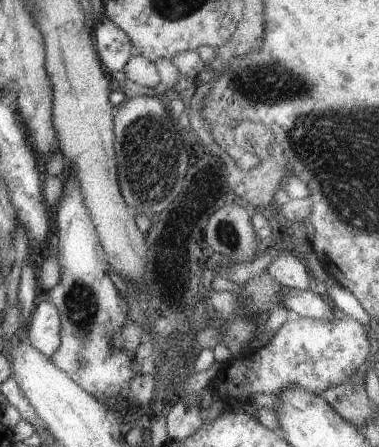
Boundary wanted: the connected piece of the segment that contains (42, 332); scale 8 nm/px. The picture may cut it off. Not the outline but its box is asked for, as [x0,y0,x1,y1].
[26,301,61,356]

